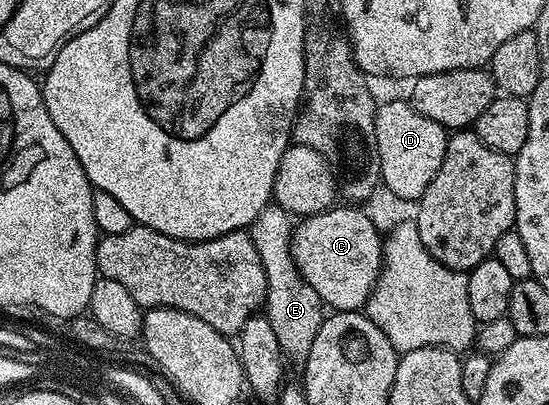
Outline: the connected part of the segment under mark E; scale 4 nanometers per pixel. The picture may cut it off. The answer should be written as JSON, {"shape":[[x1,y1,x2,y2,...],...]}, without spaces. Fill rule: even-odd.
{"shape":[[270,202,259,212,247,231,255,250,263,264,264,277,267,278,267,290,263,305,265,315,271,322,275,338,279,341,282,355,288,361,303,364,309,355,311,345,325,317,321,299,311,286,306,284,294,266,292,256,293,220,288,212,279,205]]}

